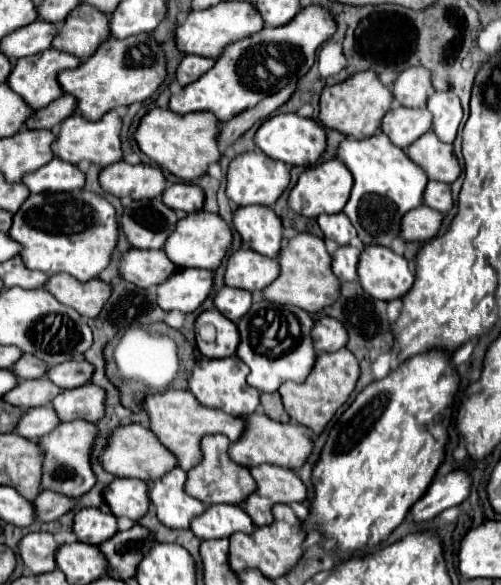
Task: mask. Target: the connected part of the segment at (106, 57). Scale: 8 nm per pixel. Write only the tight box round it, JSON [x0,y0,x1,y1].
[59,34,167,122]

